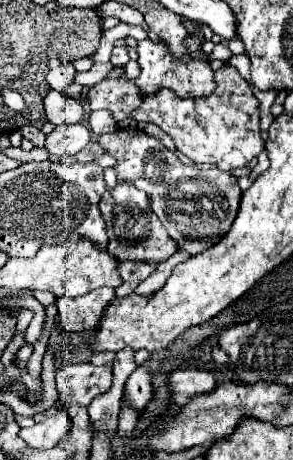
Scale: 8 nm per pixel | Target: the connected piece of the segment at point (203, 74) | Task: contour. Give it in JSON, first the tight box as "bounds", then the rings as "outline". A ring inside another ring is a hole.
{"bounds":[135,34,215,98],"outline":[[[191,34],[189,40],[187,40],[187,46],[189,46],[189,64],[181,64],[179,58],[175,58],[165,42],[151,42],[149,38],[147,40],[141,40],[139,46],[137,46],[137,62],[139,62],[139,68],[141,68],[141,74],[139,78],[135,80],[137,88],[139,88],[139,94],[141,96],[155,96],[159,94],[159,90],[163,88],[169,88],[173,90],[179,98],[203,98],[203,96],[211,96],[215,92],[215,80],[213,80],[213,70],[211,66],[207,64],[207,56],[205,52],[201,50],[201,44],[203,42],[203,36],[201,34]]]}

